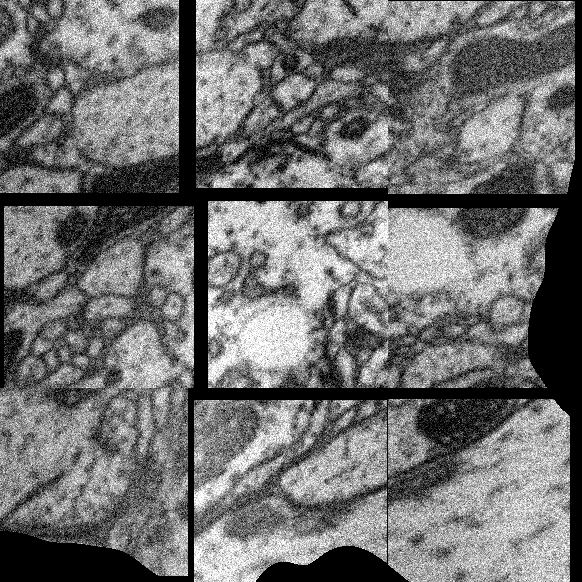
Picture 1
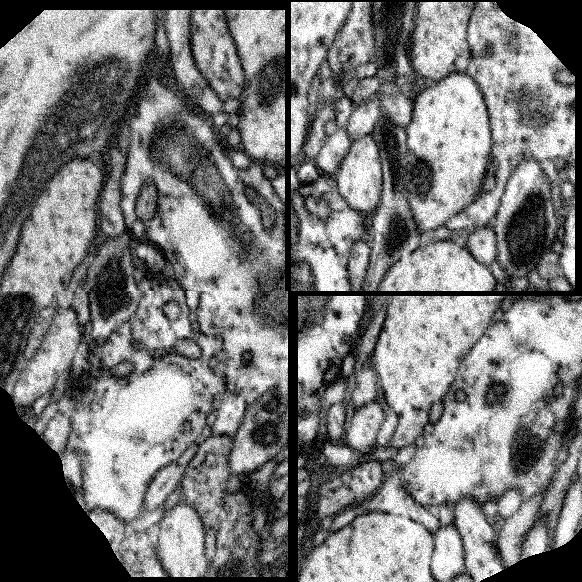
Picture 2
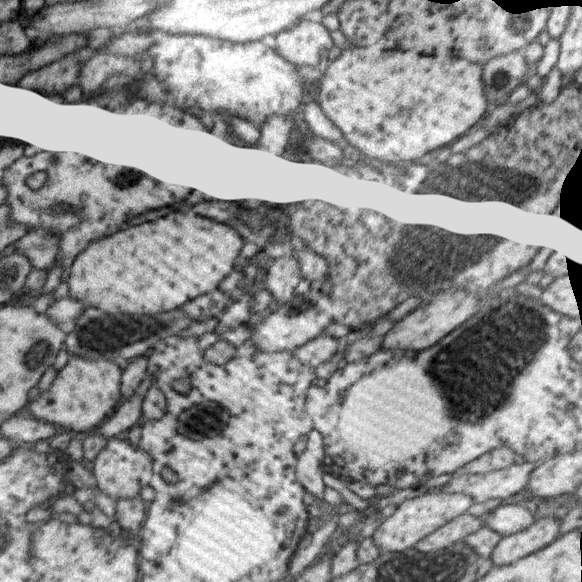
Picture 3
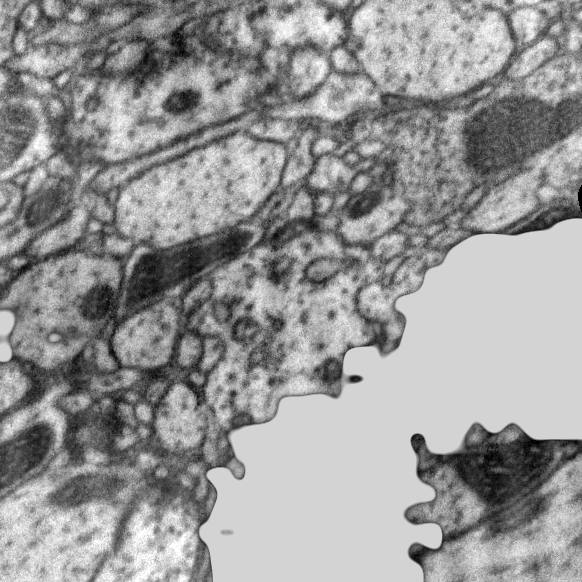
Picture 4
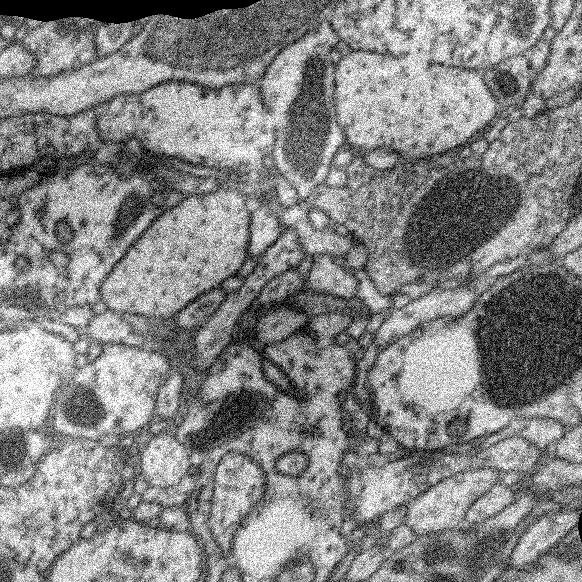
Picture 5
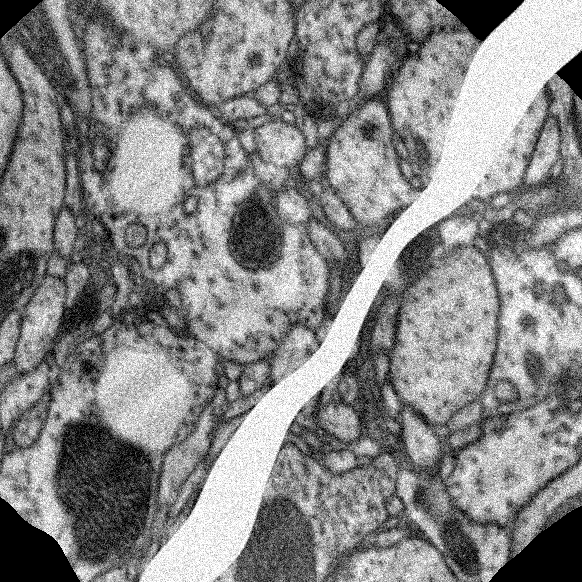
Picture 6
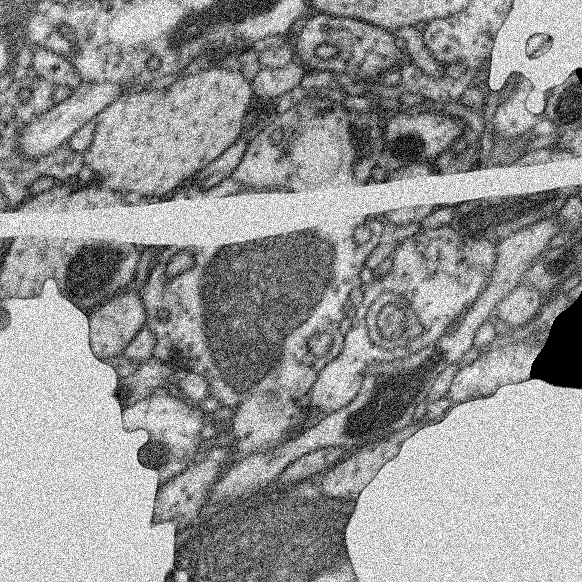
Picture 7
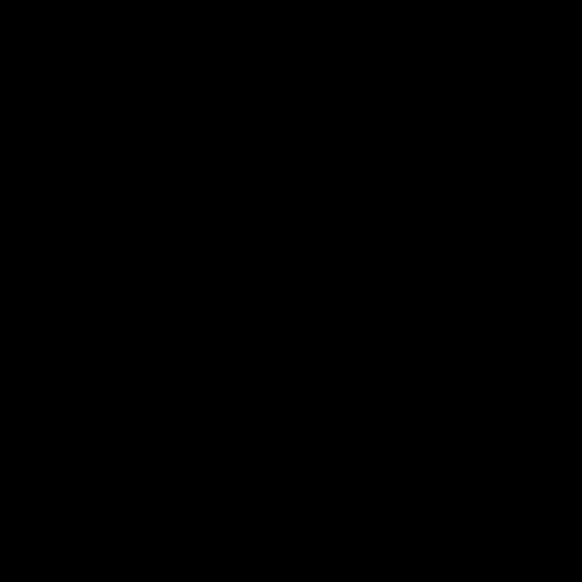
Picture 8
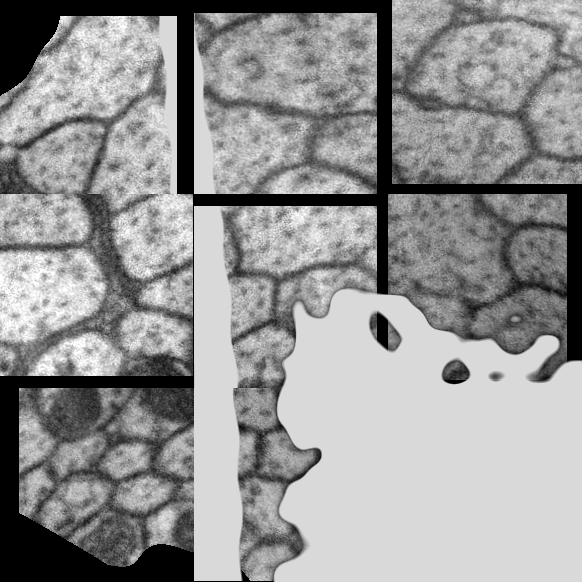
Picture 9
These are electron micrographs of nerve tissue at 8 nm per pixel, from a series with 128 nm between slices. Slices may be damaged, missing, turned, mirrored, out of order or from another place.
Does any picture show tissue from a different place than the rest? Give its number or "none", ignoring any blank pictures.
9

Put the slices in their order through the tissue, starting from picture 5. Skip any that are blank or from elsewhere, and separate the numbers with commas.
5, 6, 3, 4, 1, 2, 7

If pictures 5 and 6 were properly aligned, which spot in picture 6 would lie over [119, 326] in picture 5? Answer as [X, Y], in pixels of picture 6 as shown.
[437, 234]

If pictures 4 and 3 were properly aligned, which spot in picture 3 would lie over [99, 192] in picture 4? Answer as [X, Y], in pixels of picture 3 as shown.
[54, 243]

